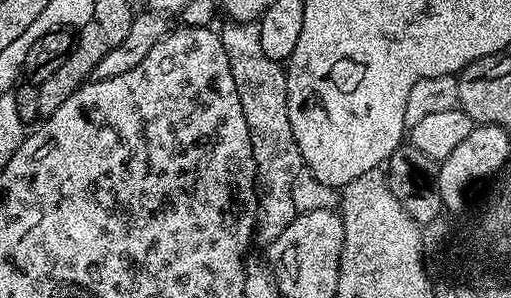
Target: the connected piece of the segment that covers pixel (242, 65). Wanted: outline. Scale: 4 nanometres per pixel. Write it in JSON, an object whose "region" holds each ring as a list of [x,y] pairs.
{"region":[[[258,22],[232,23],[222,28],[221,38],[229,57],[231,72],[237,85],[241,109],[249,125],[249,137],[255,158],[255,178],[259,204],[255,210],[256,244],[270,245],[289,229],[297,214],[293,205],[293,181],[304,170],[301,149],[293,137],[293,125],[289,125],[287,108],[287,72],[277,61],[265,57],[261,49],[261,33]]]}

